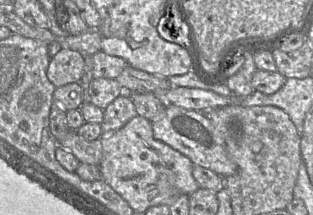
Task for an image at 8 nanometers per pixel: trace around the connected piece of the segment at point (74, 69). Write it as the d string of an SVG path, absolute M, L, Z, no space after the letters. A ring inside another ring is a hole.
M61 49L51 58L47 77L57 88L70 83L78 83L85 66L85 57L78 51Z

